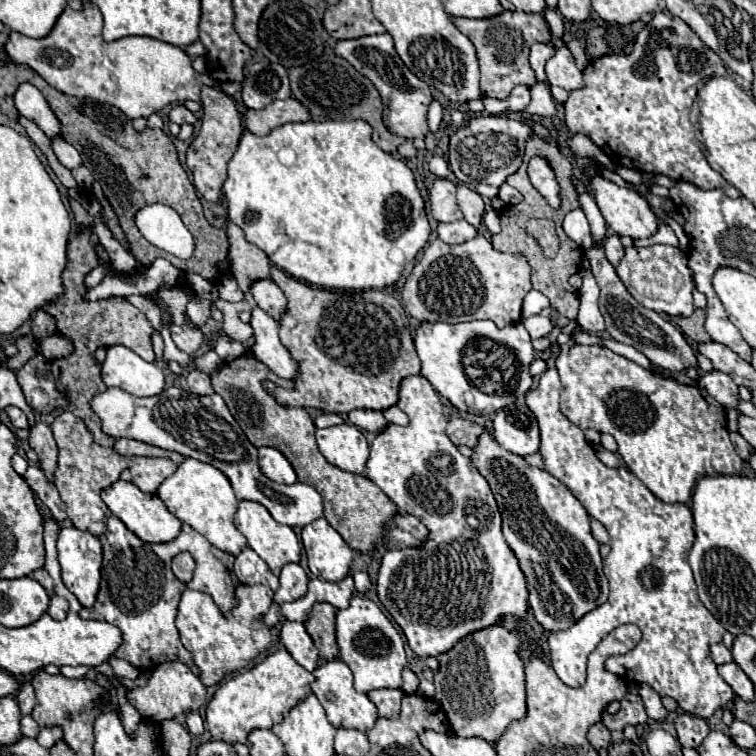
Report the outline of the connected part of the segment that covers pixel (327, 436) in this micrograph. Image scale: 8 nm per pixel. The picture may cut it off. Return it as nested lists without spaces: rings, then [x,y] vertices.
[[[352,424],[316,430],[316,442],[322,456],[336,468],[362,474],[370,456],[366,436]]]

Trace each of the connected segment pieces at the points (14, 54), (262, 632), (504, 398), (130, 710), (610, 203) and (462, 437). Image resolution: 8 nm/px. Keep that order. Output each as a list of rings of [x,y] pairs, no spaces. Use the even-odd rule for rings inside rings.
[[[86,2],[84,10],[78,10],[78,12],[72,8],[66,8],[46,38],[36,40],[36,38],[22,36],[18,32],[10,32],[6,52],[16,64],[26,64],[34,68],[56,90],[70,94],[70,96],[92,98],[92,100],[116,106],[130,120],[148,118],[150,114],[160,112],[164,106],[172,102],[184,102],[184,100],[200,102],[200,88],[204,84],[214,86],[214,80],[210,76],[198,74],[192,68],[192,58],[178,46],[172,46],[168,42],[148,38],[148,36],[128,36],[128,38],[120,38],[114,42],[106,42],[102,38],[102,14],[98,6],[92,2]]]
[[[240,584],[234,590],[234,598],[238,602],[234,614],[220,614],[218,606],[208,594],[190,588],[182,592],[176,612],[176,628],[182,644],[192,654],[192,660],[200,672],[198,678],[204,686],[218,684],[226,674],[248,666],[256,656],[272,646],[272,630],[262,622],[262,616],[272,604],[272,596],[274,592],[268,586]]]
[[[474,320],[454,326],[444,322],[422,322],[416,330],[414,346],[422,360],[422,376],[462,412],[482,416],[492,414],[516,402],[532,386],[528,368],[534,360],[534,348],[530,334],[522,324],[498,330],[490,320]]]
[[[116,690],[116,702],[120,704],[120,716],[122,716],[122,726],[126,730],[126,734],[130,738],[136,738],[136,730],[138,730],[138,724],[142,720],[142,716],[138,714],[138,710],[134,706],[130,706],[128,698],[124,696],[124,690]]]
[[[594,176],[590,180],[590,190],[592,190],[592,196],[606,220],[606,224],[618,234],[618,236],[630,236],[632,240],[636,238],[650,238],[656,230],[658,230],[658,216],[652,212],[650,204],[640,196],[636,194],[634,190],[630,188],[622,188],[606,178],[600,178],[600,176]]]
[[[450,418],[448,426],[446,426],[446,434],[456,446],[460,446],[460,444],[470,446],[470,448],[476,446],[482,432],[484,432],[484,428],[480,424],[466,420],[466,418]]]

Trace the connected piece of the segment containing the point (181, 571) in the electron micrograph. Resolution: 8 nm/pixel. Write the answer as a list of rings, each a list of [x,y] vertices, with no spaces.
[[[182,552],[172,560],[171,568],[174,576],[186,584],[193,576],[195,561],[190,553]]]

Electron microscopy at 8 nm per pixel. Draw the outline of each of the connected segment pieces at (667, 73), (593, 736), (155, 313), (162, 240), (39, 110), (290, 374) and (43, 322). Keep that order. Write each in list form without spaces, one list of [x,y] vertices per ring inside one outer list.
[[[658,12],[640,30],[630,54],[610,54],[588,64],[584,70],[584,88],[572,90],[568,102],[564,104],[564,122],[572,134],[592,138],[592,142],[618,166],[638,172],[664,174],[672,180],[690,182],[702,190],[724,188],[726,180],[706,162],[700,142],[696,140],[698,132],[690,122],[690,106],[696,98],[696,92],[714,76],[726,76],[720,56],[710,50],[686,22]]]
[[[602,722],[594,724],[590,730],[588,730],[588,742],[600,752],[600,750],[608,750],[610,746],[610,732],[606,730],[606,726]]]
[[[128,296],[124,300],[130,302],[132,306],[136,306],[140,312],[144,312],[148,316],[148,320],[154,324],[156,330],[162,328],[162,310],[152,298],[148,298],[148,296]]]
[[[152,204],[136,214],[136,226],[144,238],[160,250],[176,258],[190,258],[194,252],[194,238],[180,220],[178,212],[164,204]]]
[[[20,84],[14,94],[14,102],[18,112],[32,120],[50,140],[60,136],[60,122],[38,88],[34,88],[32,84]]]
[[[254,308],[252,310],[252,328],[254,328],[254,346],[250,352],[264,362],[276,376],[286,378],[286,380],[296,380],[298,378],[298,362],[290,356],[290,352],[282,346],[278,338],[278,322],[270,318],[264,310]]]
[[[36,310],[36,314],[31,317],[32,336],[35,341],[40,342],[42,338],[57,334],[56,321],[50,318],[50,314],[46,314],[44,310]]]

